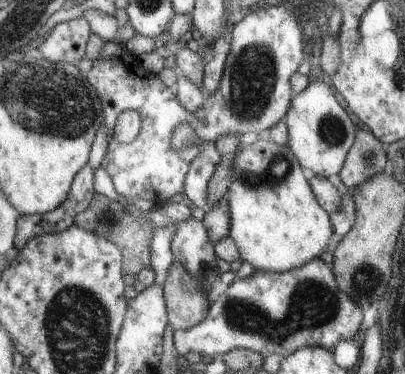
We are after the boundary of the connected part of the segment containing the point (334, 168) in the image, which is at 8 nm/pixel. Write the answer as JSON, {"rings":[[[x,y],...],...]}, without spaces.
{"rings":[[[322,77],[311,81],[304,91],[296,95],[285,120],[288,132],[287,146],[296,151],[296,157],[300,157],[304,169],[313,175],[336,180],[358,132],[346,109],[336,101],[330,83]]]}

